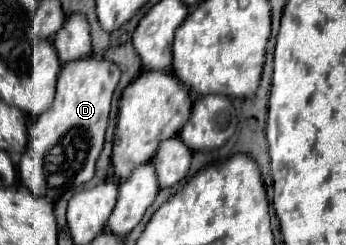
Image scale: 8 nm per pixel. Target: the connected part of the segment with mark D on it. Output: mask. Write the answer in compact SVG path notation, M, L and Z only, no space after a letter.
M86 57L86 61L74 61L74 65L64 65L64 69L58 75L56 97L50 109L42 113L28 127L28 147L18 163L20 181L34 197L44 197L50 203L56 203L56 199L60 199L66 191L74 187L82 187L94 177L96 161L104 145L104 133L106 133L108 113L110 113L110 99L118 85L118 79L120 79L120 69L102 57Z

